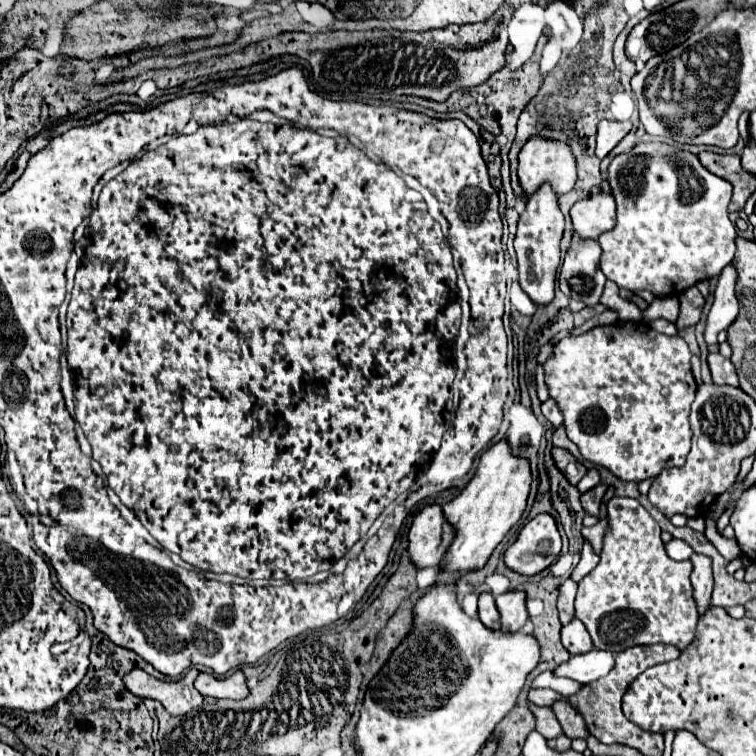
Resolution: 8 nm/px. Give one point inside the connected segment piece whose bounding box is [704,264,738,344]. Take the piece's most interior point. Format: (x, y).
(724, 310)

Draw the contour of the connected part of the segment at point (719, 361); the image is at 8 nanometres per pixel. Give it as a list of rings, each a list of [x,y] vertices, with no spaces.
[[[710,354],[708,356],[708,366],[710,366],[710,374],[712,374],[712,382],[714,384],[730,384],[730,386],[738,386],[738,378],[736,378],[736,370],[732,366],[732,362],[720,354]]]

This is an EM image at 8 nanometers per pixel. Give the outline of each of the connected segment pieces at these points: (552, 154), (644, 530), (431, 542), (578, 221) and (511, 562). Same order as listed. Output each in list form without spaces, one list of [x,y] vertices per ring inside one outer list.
[[[532,136],[524,148],[520,150],[518,156],[518,178],[520,186],[526,194],[532,194],[540,184],[550,182],[556,194],[570,192],[576,184],[576,156],[564,140],[554,140],[554,138],[544,138],[544,136]]]
[[[614,496],[608,502],[608,518],[610,530],[604,536],[600,562],[598,566],[586,574],[578,582],[576,594],[576,618],[582,620],[592,636],[594,648],[598,650],[612,650],[622,652],[624,648],[638,646],[638,644],[672,644],[684,650],[696,634],[698,622],[698,608],[694,600],[694,588],[690,582],[692,562],[676,562],[668,558],[664,542],[660,538],[662,530],[654,522],[654,518],[638,504],[634,498],[618,498]]]
[[[424,506],[408,532],[410,558],[418,568],[438,566],[456,536],[456,528],[446,520],[442,506]]]
[[[596,194],[576,202],[570,210],[574,236],[580,240],[598,240],[616,224],[616,204],[610,194]]]
[[[534,516],[520,532],[518,540],[504,552],[504,562],[518,574],[534,576],[556,562],[560,554],[560,532],[552,516]]]

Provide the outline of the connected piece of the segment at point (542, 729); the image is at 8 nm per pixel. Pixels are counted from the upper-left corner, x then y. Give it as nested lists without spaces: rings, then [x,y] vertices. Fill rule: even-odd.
[[[534,706],[532,712],[536,716],[536,732],[542,734],[546,740],[558,738],[558,736],[564,734],[562,728],[560,728],[560,724],[558,724],[558,720],[556,720],[556,714],[552,712],[550,706],[544,706],[544,708]]]

